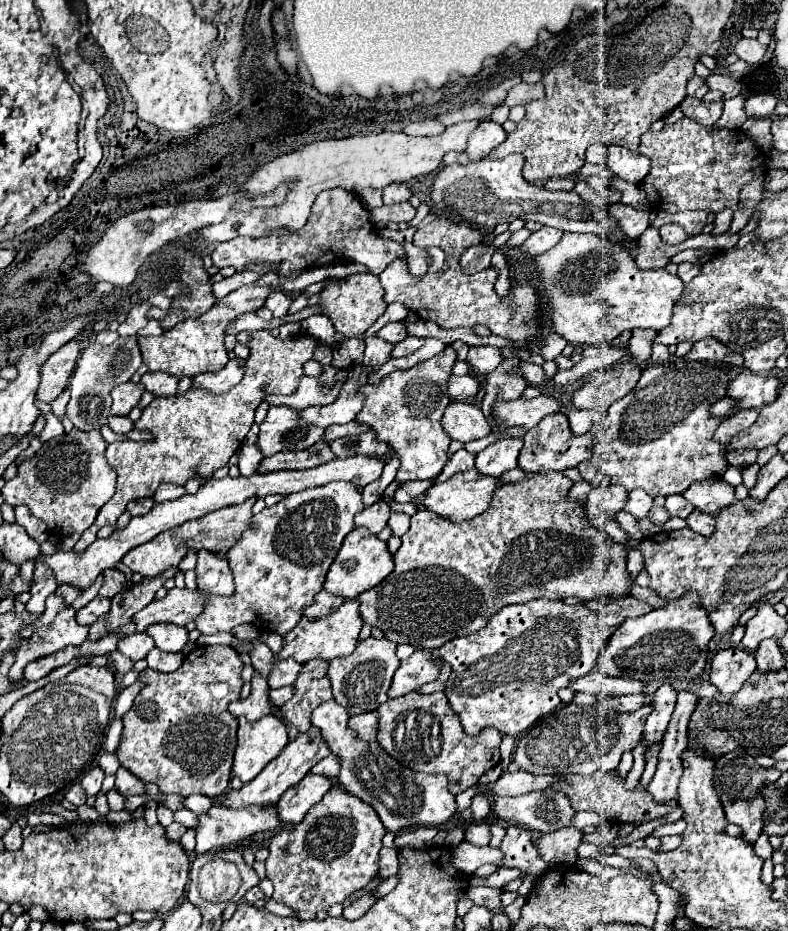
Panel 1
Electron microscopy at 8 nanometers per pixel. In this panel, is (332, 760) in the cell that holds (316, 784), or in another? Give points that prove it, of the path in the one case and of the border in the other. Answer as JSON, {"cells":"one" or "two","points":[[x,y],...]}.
{"cells":"two","points":[[310,772],[313,774],[325,775],[326,777],[331,778],[331,780],[333,781]]}

